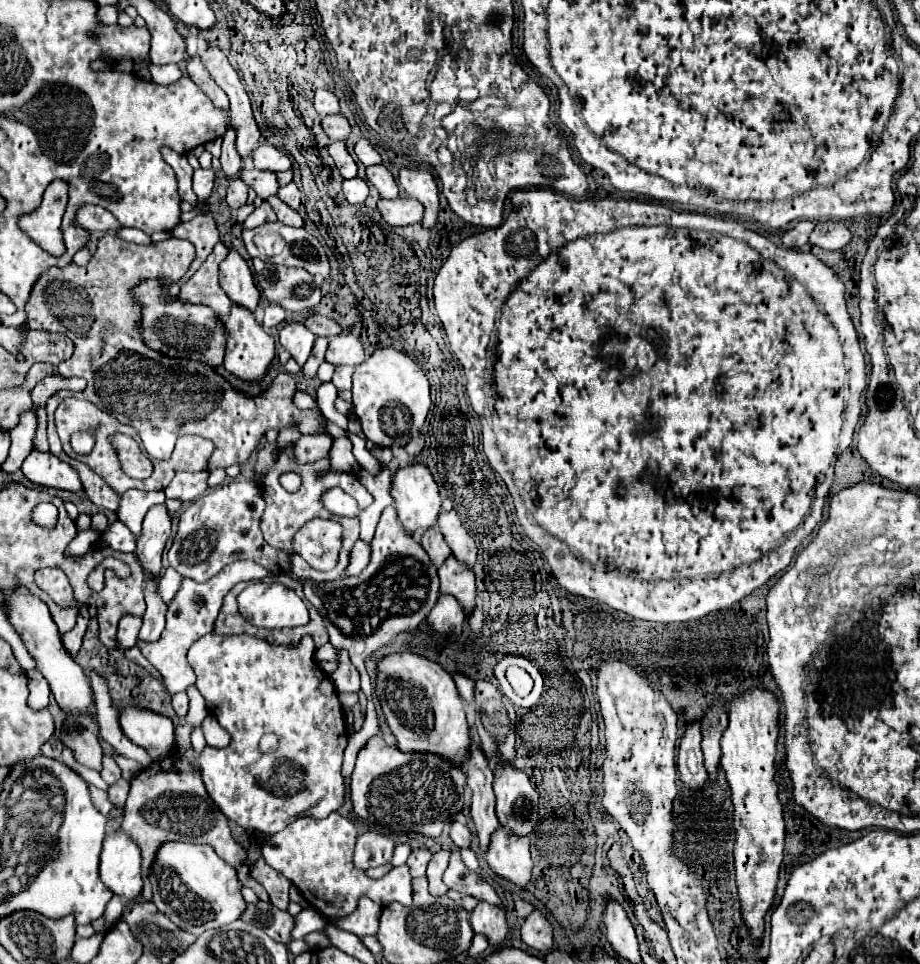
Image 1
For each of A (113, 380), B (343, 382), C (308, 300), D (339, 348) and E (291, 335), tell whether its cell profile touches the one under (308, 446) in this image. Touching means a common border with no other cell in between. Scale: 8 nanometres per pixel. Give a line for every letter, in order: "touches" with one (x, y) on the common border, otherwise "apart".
A: touches (314, 433)
B: apart
C: apart
D: apart
E: apart

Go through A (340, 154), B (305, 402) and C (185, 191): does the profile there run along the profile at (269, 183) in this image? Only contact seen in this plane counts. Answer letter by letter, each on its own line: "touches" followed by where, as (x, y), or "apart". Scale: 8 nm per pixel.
A: apart
B: apart
C: apart

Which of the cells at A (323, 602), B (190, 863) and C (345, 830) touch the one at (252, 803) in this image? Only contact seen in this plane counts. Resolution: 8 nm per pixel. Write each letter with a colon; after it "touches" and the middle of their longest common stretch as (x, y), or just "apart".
A: touches (342, 757)
B: apart
C: touches (285, 827)

